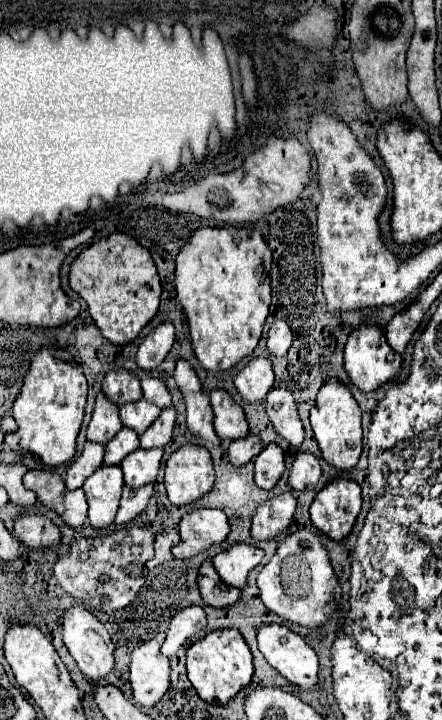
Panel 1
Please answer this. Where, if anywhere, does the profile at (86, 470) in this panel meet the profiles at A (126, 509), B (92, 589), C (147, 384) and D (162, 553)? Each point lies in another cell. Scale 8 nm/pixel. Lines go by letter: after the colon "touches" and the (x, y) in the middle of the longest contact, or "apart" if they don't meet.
A: apart
B: apart
C: apart
D: apart

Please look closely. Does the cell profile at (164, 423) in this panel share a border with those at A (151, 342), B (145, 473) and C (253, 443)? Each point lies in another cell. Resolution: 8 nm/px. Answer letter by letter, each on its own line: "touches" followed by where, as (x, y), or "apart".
A: apart
B: touches (151, 448)
C: apart

